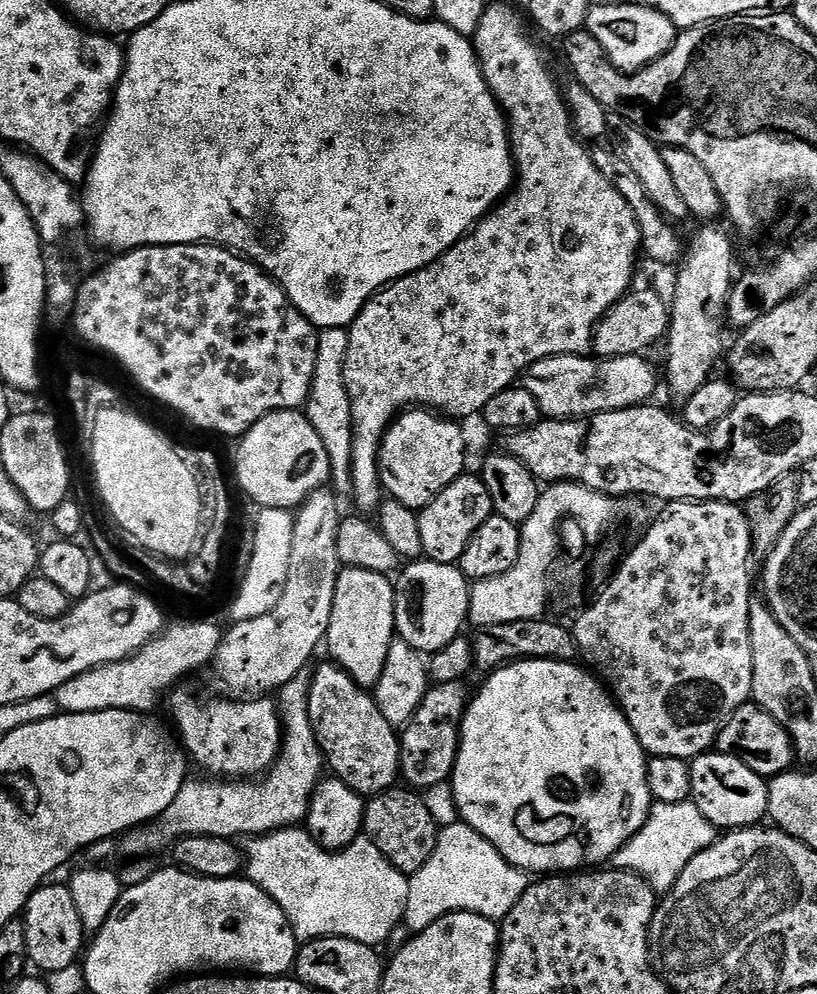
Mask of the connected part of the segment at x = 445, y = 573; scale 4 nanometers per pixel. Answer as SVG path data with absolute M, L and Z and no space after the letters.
M421 558L411 561L399 576L400 581L397 579L394 584L396 636L421 654L437 652L446 642L454 642L468 624L470 581L464 571L456 564Z

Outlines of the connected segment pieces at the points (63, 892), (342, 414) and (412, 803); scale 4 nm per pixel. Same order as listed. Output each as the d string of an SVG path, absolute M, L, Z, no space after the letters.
M52 883L37 888L22 913L28 959L31 967L41 968L44 974L73 967L86 948L86 933L74 907L74 894L70 894L67 883Z
M325 328L319 334L318 358L315 359L315 374L304 413L326 448L331 464L330 482L337 497L352 494L352 415L349 394L345 386L345 352L349 349L349 336L345 328Z
M407 787L387 788L371 797L364 805L363 835L374 842L374 846L378 846L385 858L402 873L413 874L422 870L422 866L425 866L434 852L439 834L440 828L434 814L426 810L423 795Z

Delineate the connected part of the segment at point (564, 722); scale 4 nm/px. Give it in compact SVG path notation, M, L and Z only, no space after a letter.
M517 660L515 664L495 669L485 680L488 681L481 686L480 693L469 699L464 721L460 723L460 749L450 777L459 819L489 840L513 867L527 874L572 874L577 870L607 865L612 855L622 850L622 846L642 830L654 803L648 785L649 757L620 705L614 702L607 687L587 667L567 660Z

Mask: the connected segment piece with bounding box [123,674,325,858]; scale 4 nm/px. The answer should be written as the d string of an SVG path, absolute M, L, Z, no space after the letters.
M301 674L294 677L286 686L279 689L278 707L282 721L282 747L275 764L259 778L189 778L184 781L182 790L178 790L178 798L170 802L170 806L151 826L143 830L132 830L123 837L125 857L144 858L155 850L159 844L171 845L182 836L217 836L218 838L251 838L264 836L268 832L277 832L279 828L291 828L299 825L308 815L312 791L321 779L325 767L320 742L317 740L310 714L308 713L309 677Z

